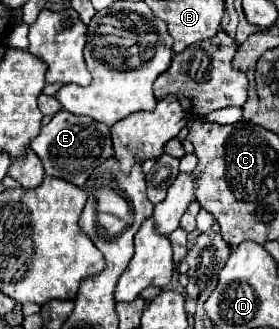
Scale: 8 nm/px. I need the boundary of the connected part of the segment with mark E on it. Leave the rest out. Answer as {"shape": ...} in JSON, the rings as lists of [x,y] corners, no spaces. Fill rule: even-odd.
{"shape":[[[59,111],[53,115],[53,119],[41,127],[41,133],[31,141],[29,145],[39,159],[43,161],[45,173],[49,177],[59,177],[69,183],[75,183],[77,187],[85,187],[85,181],[89,175],[113,155],[111,147],[111,133],[109,127],[103,123],[93,121],[91,117],[73,115],[69,111]]]}

